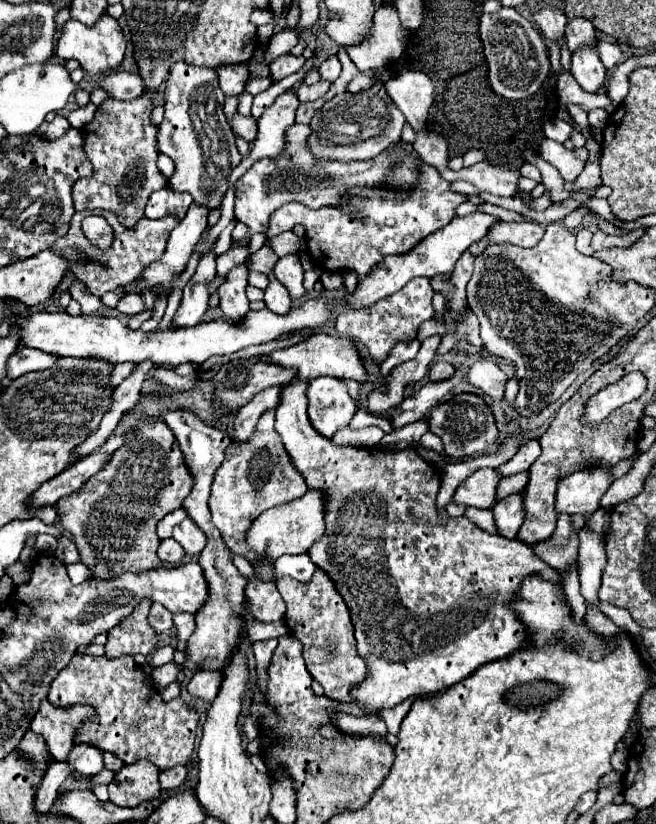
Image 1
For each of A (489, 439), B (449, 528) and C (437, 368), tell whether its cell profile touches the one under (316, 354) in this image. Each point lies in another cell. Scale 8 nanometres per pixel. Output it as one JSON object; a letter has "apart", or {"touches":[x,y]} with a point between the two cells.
{"A":"apart","B":{"touches":[303,379]},"C":"apart"}

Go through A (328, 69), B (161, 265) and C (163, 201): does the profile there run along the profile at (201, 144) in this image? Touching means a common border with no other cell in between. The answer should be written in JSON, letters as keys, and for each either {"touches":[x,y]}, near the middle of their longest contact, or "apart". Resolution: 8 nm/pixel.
{"A":"apart","B":{"touches":[201,205]},"C":{"touches":[182,192]}}

